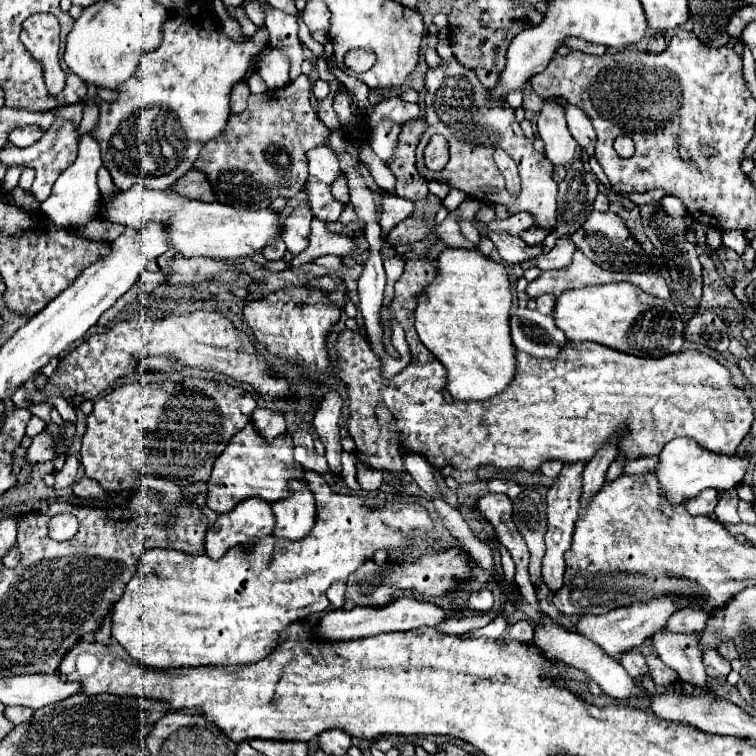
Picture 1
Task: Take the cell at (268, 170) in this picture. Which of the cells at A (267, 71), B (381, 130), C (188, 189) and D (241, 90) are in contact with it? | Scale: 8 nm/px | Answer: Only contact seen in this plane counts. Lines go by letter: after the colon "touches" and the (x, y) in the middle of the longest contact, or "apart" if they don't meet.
A: touches (280, 87)
B: apart
C: touches (208, 181)
D: touches (245, 108)

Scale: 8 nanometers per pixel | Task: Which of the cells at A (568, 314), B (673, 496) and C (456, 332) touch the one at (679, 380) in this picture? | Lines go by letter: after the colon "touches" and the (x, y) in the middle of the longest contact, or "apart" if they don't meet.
A: touches (622, 351)
B: touches (696, 443)
C: touches (418, 335)

